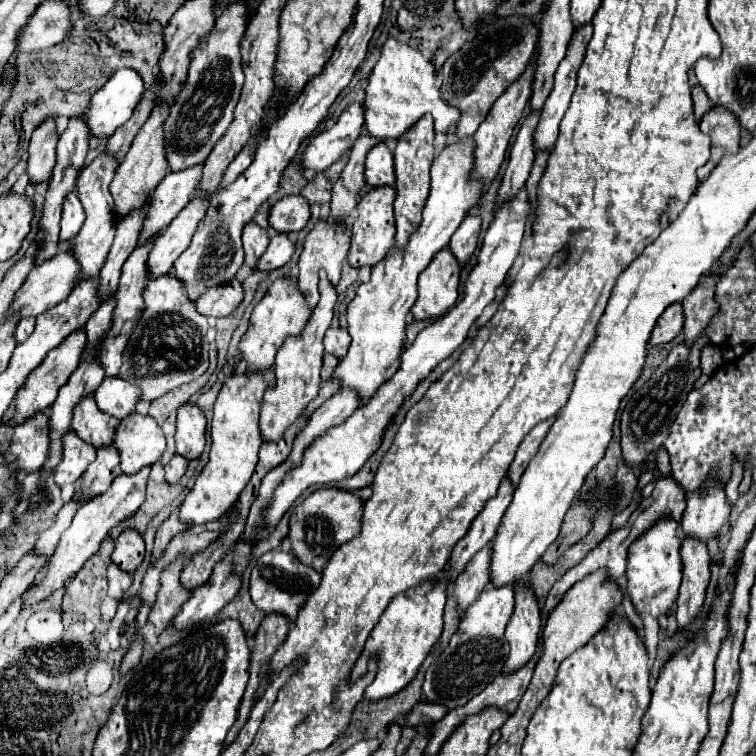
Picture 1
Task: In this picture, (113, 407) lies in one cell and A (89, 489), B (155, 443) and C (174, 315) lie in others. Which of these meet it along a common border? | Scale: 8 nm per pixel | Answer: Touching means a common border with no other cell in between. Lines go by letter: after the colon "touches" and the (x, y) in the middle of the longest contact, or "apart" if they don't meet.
A: apart
B: touches (127, 415)
C: touches (131, 384)

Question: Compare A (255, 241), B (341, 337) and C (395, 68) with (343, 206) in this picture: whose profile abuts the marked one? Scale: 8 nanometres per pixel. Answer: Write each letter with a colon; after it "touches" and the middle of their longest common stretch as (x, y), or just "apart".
A: apart
B: apart
C: touches (377, 137)

